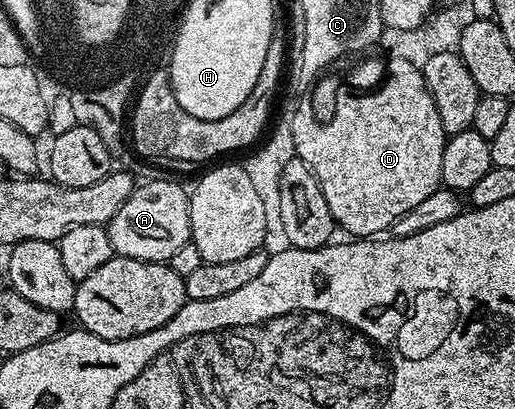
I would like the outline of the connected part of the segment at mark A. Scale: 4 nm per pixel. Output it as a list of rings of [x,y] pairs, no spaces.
[[[171,180],[140,183],[125,206],[113,214],[105,227],[115,255],[134,260],[170,262],[181,246],[191,243],[191,197],[188,189]]]

